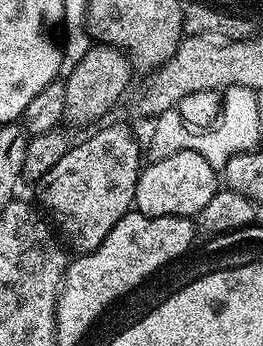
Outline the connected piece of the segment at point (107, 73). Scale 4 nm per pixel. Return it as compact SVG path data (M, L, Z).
M96 43L75 64L70 65L67 80L62 81L65 90L63 114L66 123L91 124L99 120L119 99L127 88L133 73L133 65L127 55L111 44Z

